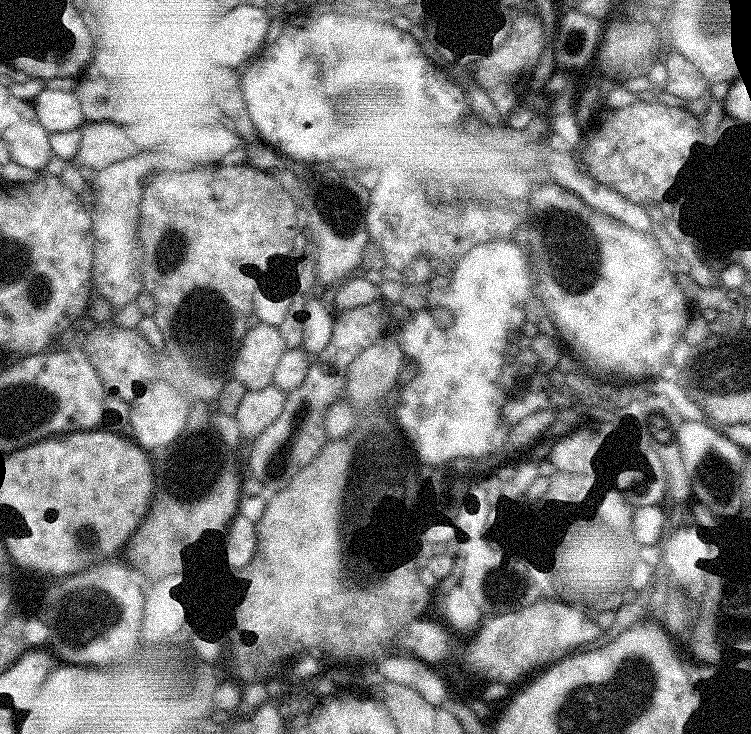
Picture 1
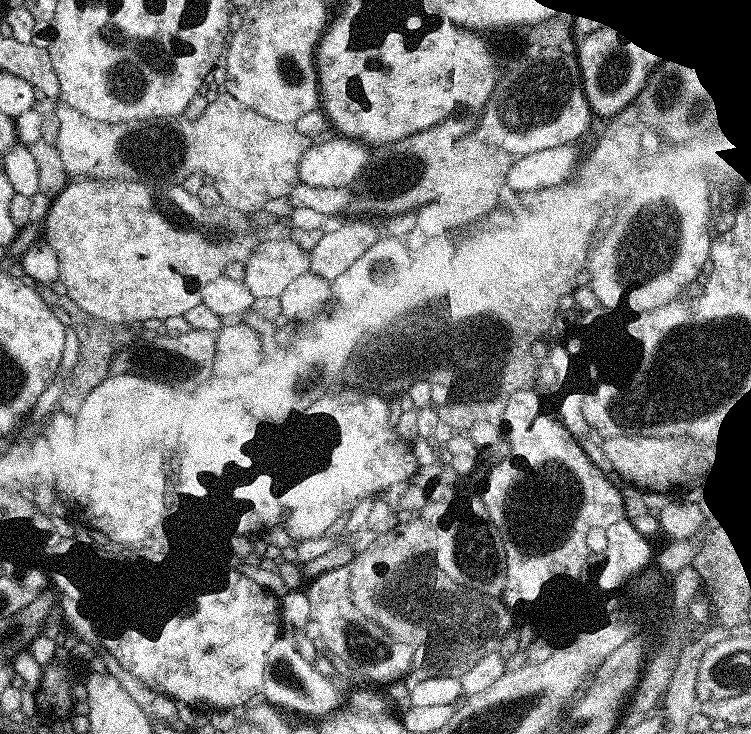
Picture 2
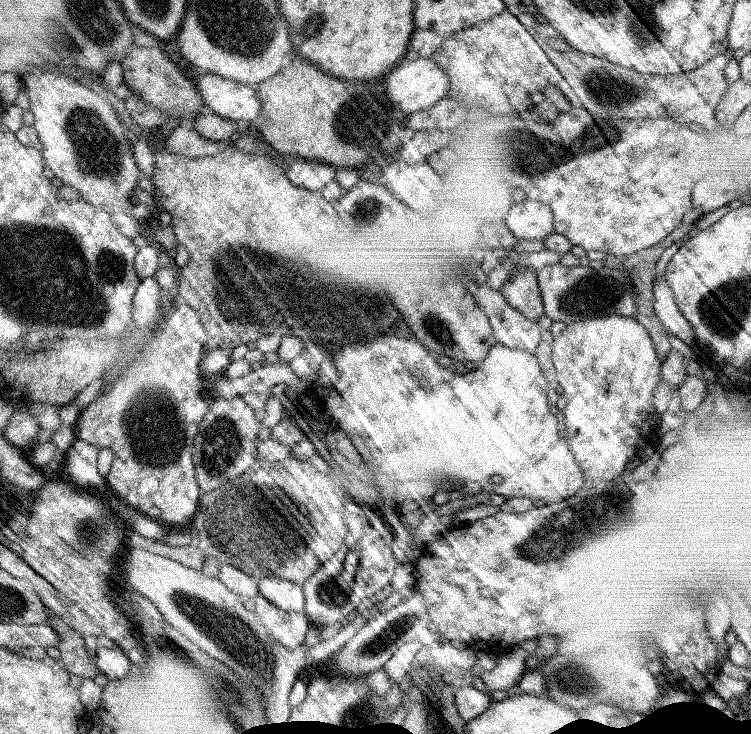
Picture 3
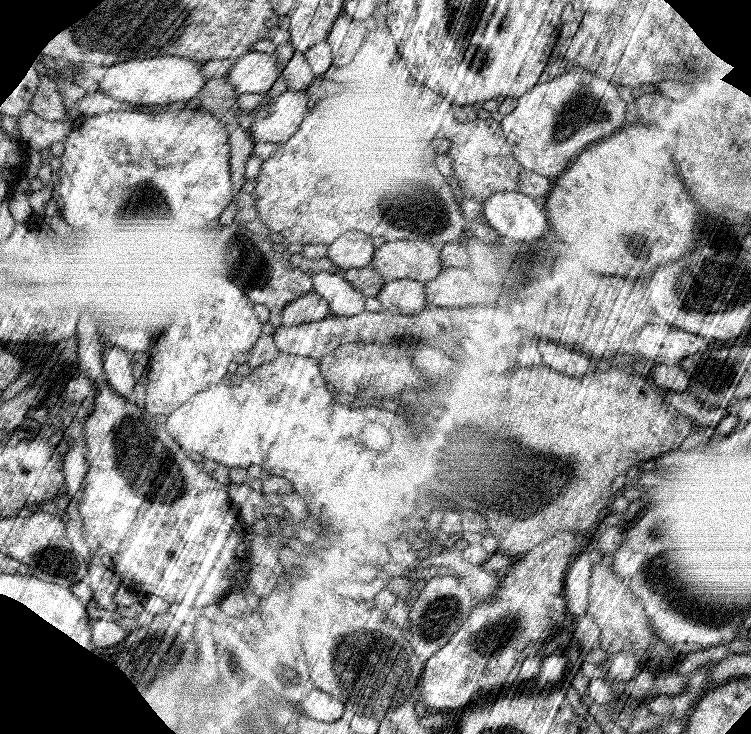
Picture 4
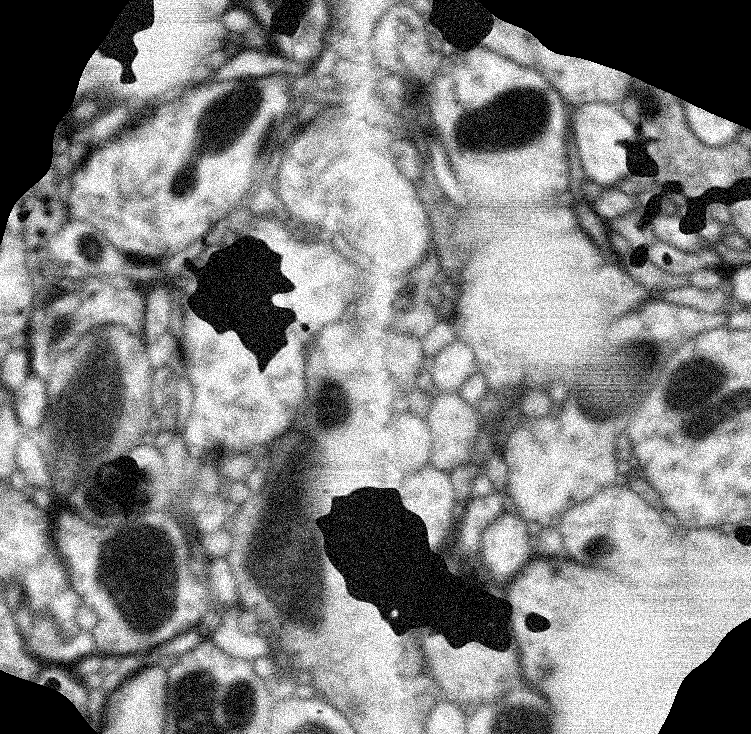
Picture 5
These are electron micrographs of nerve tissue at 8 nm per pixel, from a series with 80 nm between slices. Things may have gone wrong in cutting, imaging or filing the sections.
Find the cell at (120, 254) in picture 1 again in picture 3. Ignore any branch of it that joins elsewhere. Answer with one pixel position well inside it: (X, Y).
(491, 65)

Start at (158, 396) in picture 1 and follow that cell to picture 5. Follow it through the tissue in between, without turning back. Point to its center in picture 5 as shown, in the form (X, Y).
(504, 544)

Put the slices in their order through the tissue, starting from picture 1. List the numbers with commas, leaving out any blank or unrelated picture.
1, 4, 3, 2, 5

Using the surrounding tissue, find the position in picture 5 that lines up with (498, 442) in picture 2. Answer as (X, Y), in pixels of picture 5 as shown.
(203, 551)

